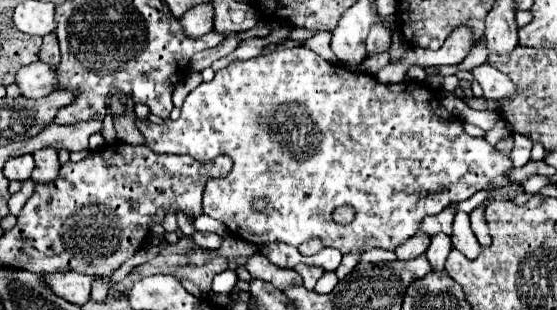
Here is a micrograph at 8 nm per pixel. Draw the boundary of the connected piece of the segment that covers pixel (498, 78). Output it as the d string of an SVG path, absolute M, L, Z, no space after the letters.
M481 64L473 68L471 74L481 84L483 96L487 100L503 100L515 92L515 84L509 78L505 78L505 74L493 68L491 64Z

